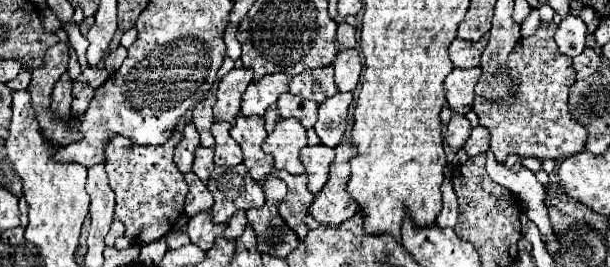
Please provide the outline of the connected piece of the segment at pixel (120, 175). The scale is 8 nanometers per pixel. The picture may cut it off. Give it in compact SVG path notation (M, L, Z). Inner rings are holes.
M174 131L172 137L166 143L162 143L162 145L136 145L136 143L116 135L106 145L106 163L104 165L106 165L108 179L110 179L110 187L116 193L116 213L114 213L114 219L124 223L124 227L126 227L124 235L130 241L148 245L148 243L152 243L156 239L162 239L164 235L168 235L172 231L172 227L176 225L178 217L184 213L184 199L186 199L188 187L186 187L184 175L178 171L176 163L172 161L172 153L174 153L176 145L180 143L180 137L182 135L178 131Z

